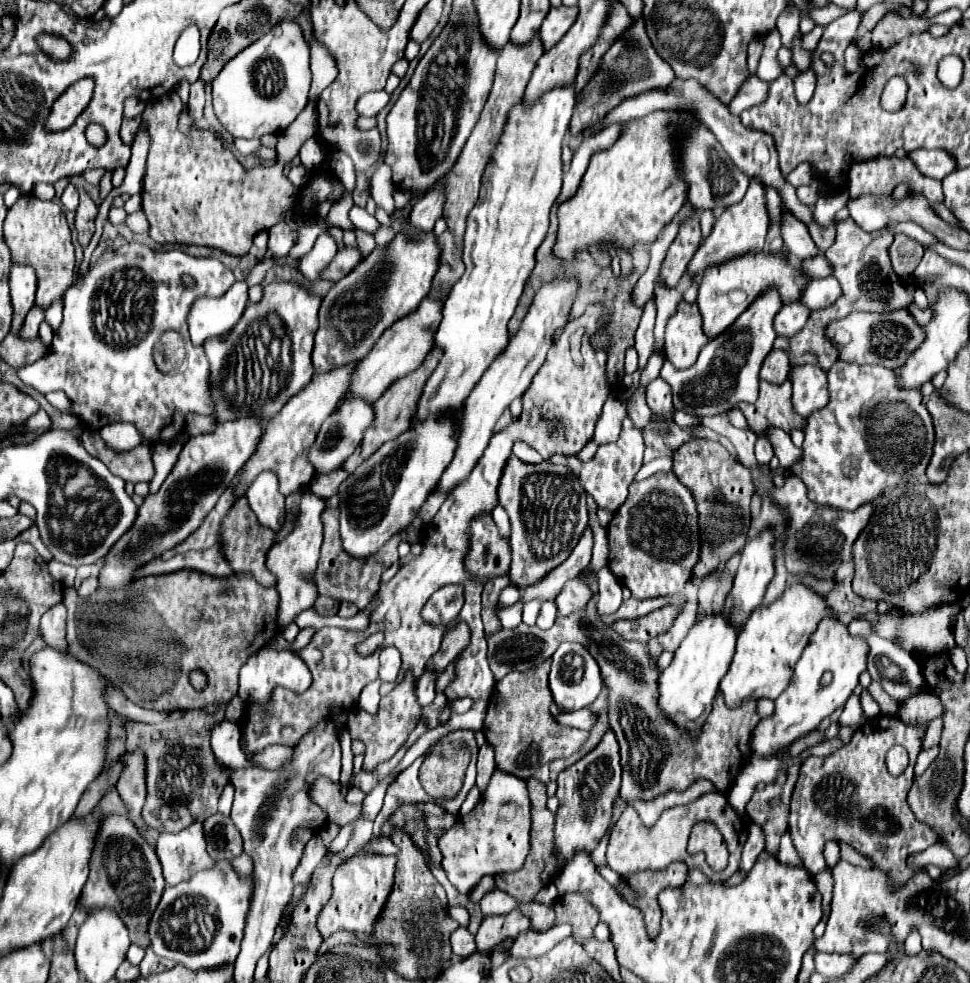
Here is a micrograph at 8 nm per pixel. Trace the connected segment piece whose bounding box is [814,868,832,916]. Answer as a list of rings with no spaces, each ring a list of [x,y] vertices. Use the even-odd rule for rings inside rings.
[[[828,868],[824,872],[820,872],[818,876],[814,876],[814,882],[816,882],[818,892],[822,894],[822,910],[824,910],[824,916],[828,916],[830,914],[830,900],[832,900],[832,878],[828,874]]]

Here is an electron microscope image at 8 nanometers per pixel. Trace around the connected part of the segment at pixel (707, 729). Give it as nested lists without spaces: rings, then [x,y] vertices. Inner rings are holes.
[[[594,598],[586,604],[586,608],[582,612],[574,612],[570,616],[558,616],[550,630],[540,630],[536,626],[520,624],[520,626],[512,628],[512,630],[500,628],[494,634],[490,634],[490,638],[488,638],[488,662],[490,662],[490,668],[494,672],[494,678],[500,680],[512,670],[528,670],[530,666],[538,666],[548,656],[552,656],[562,642],[580,642],[580,644],[584,644],[588,648],[588,652],[592,654],[592,658],[598,662],[600,670],[602,670],[602,680],[604,680],[604,686],[608,688],[608,722],[610,722],[610,728],[614,730],[614,734],[618,738],[620,756],[622,756],[622,760],[620,760],[620,764],[622,764],[620,798],[626,798],[626,800],[636,800],[636,798],[638,800],[652,800],[658,794],[666,794],[670,790],[682,792],[694,780],[700,780],[700,778],[710,780],[716,786],[718,792],[728,792],[732,788],[738,772],[750,760],[750,754],[752,754],[750,738],[752,738],[752,730],[760,722],[760,716],[756,712],[756,704],[758,704],[756,698],[744,702],[738,708],[728,708],[724,704],[722,692],[718,692],[714,702],[712,702],[712,714],[706,718],[700,736],[692,738],[692,736],[684,734],[684,730],[680,730],[668,718],[668,714],[658,708],[658,674],[660,672],[658,672],[656,660],[648,654],[646,644],[628,642],[620,634],[616,634],[612,626],[604,624],[600,620],[598,612],[596,612],[596,600]],[[492,656],[498,656],[498,660],[494,662]]]

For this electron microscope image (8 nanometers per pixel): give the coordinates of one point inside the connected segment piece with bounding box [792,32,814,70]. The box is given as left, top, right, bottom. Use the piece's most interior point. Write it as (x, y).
(802, 59)

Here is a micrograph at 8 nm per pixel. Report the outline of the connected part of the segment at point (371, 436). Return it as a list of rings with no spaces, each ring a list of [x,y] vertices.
[[[434,346],[432,352],[430,352],[428,358],[420,364],[418,370],[414,370],[412,374],[406,374],[404,378],[398,378],[396,382],[392,382],[392,386],[388,386],[388,390],[384,390],[384,394],[374,402],[376,422],[374,422],[374,426],[370,426],[368,434],[364,434],[364,440],[362,440],[362,458],[372,456],[384,442],[388,442],[388,440],[392,440],[392,438],[398,438],[404,430],[410,428],[410,420],[412,420],[412,416],[416,414],[416,406],[418,406],[418,400],[420,400],[424,382],[430,378],[432,370],[438,366],[440,358],[442,358],[442,350],[440,350],[438,346]]]

